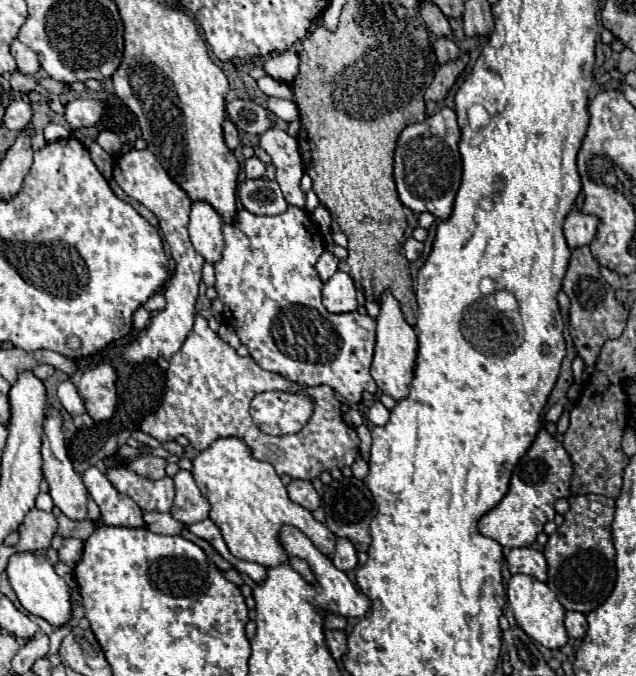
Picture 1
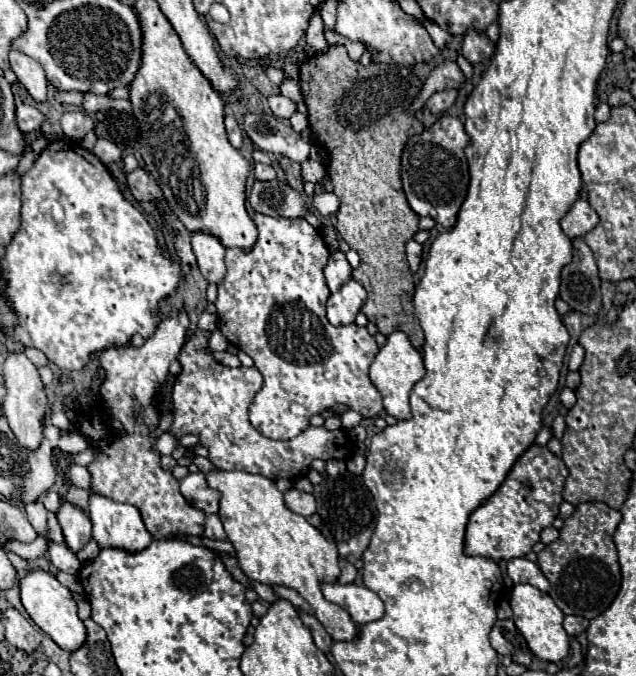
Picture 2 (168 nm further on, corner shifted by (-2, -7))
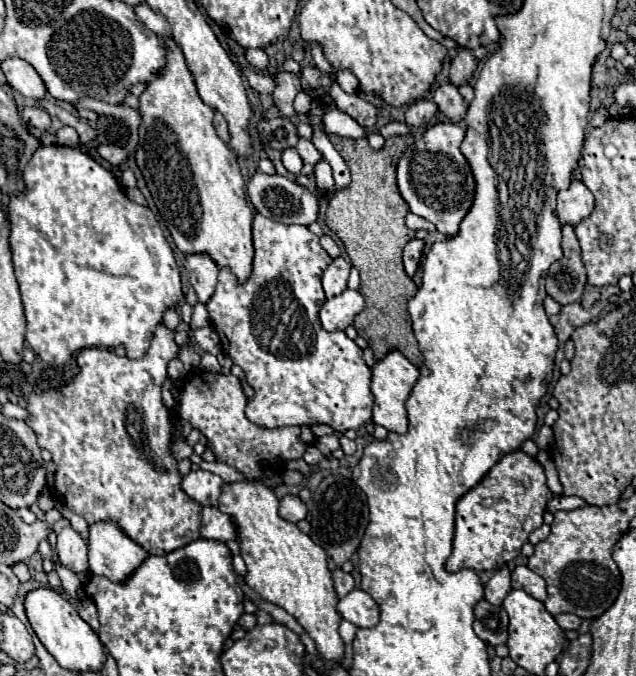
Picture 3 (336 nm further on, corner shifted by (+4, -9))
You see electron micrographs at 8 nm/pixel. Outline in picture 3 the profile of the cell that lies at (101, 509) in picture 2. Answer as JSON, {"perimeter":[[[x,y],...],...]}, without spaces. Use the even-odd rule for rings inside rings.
{"perimeter":[[[111,520],[91,524],[87,542],[89,570],[113,582],[123,582],[149,556]]]}

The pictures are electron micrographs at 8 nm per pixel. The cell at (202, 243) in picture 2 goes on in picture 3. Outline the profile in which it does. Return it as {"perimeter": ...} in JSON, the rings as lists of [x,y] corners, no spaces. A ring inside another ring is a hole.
{"perimeter":[[[189,254],[185,258],[185,270],[189,272],[189,282],[197,292],[201,304],[205,304],[217,286],[219,266],[209,254]]]}

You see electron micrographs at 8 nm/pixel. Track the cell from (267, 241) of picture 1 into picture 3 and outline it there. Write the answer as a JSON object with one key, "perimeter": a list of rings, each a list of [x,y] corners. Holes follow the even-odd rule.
{"perimeter":[[[261,214],[253,218],[253,242],[255,256],[249,280],[241,284],[229,268],[221,268],[215,294],[205,304],[223,350],[229,352],[233,364],[243,368],[245,380],[255,392],[253,400],[247,402],[247,418],[269,430],[303,424],[327,424],[337,432],[357,430],[371,420],[371,370],[363,360],[363,350],[345,332],[327,332],[319,322],[319,306],[325,302],[321,274],[331,264],[331,256],[307,226],[287,226]]]}

